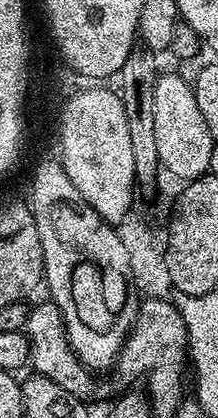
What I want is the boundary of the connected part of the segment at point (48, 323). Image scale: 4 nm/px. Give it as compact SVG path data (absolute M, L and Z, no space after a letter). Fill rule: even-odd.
M45 302L45 304L35 305L33 303L28 309L28 320L22 331L28 337L30 368L35 375L50 378L50 382L58 382L58 386L62 386L62 390L70 390L70 394L74 394L85 402L92 402L95 396L111 394L111 386L108 384L100 385L92 377L95 375L76 359L64 333L64 319L55 304Z

